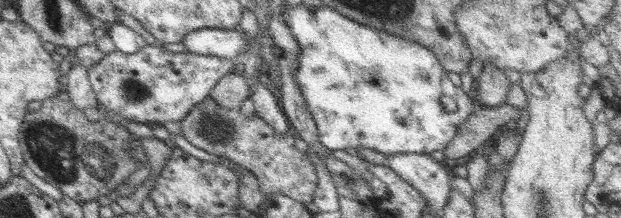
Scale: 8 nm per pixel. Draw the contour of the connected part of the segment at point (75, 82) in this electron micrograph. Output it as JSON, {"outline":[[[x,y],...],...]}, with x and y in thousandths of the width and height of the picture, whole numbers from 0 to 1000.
{"outline":[[[116,298],[105,335],[103,427],[114,491],[132,509],[140,491],[155,491],[155,454],[140,362],[140,307]]]}

